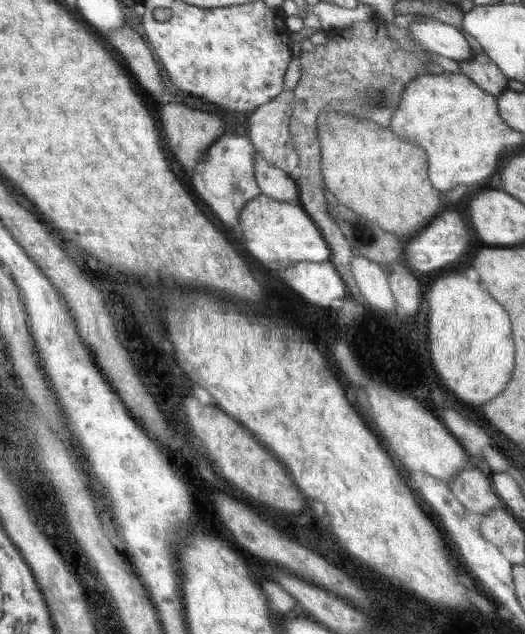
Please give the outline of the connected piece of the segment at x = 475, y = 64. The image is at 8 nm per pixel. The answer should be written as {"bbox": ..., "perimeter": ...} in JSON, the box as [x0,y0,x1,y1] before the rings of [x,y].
{"bbox":[458,51,509,97],"perimeter":[[[475,51],[473,58],[458,65],[461,73],[467,75],[489,94],[498,97],[504,90],[509,89],[507,86],[509,79],[483,51]]]}

